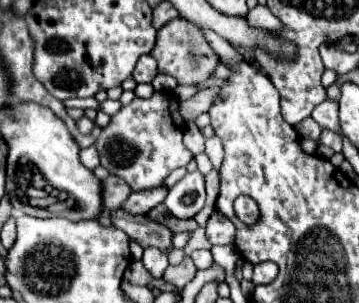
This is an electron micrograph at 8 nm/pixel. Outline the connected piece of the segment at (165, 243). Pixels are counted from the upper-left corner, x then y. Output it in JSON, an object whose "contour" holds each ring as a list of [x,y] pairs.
{"contour":[[[122,209],[122,211],[110,211],[110,219],[116,229],[126,231],[128,237],[134,239],[142,249],[156,247],[164,253],[170,253],[174,249],[172,245],[174,233],[166,225],[152,221],[148,215],[132,215],[128,211],[124,213]]]}

